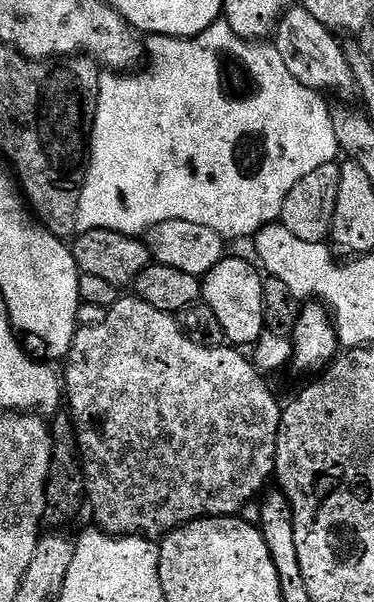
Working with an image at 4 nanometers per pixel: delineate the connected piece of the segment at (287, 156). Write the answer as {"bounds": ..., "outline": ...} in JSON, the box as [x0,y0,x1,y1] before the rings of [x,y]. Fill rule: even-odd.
{"bounds":[77,20,340,240],"outline":[[[223,20],[206,28],[206,32],[202,32],[199,38],[167,38],[164,34],[157,34],[149,37],[147,41],[146,54],[149,59],[152,57],[152,63],[148,67],[145,65],[139,72],[104,72],[100,75],[96,119],[92,125],[90,139],[90,157],[86,163],[84,184],[80,187],[77,231],[113,230],[114,232],[140,236],[166,220],[190,220],[190,224],[202,224],[202,228],[214,228],[214,232],[218,232],[225,240],[232,240],[232,238],[248,240],[262,228],[271,224],[274,216],[280,215],[282,204],[286,204],[286,196],[290,196],[290,188],[294,188],[294,184],[298,184],[298,180],[303,180],[309,172],[315,172],[317,168],[322,168],[322,164],[337,161],[340,145],[338,144],[338,136],[334,136],[333,107],[328,106],[327,100],[329,101],[329,99],[321,91],[306,88],[306,84],[294,80],[294,76],[290,76],[290,68],[286,68],[282,56],[278,56],[275,45],[246,42],[233,32],[228,22]],[[223,54],[240,62],[241,68],[248,73],[248,78],[252,81],[253,88],[256,89],[253,94],[248,94],[245,98],[231,98],[224,91],[224,62],[220,59]],[[247,138],[257,138],[264,145],[264,159],[261,160],[256,174],[243,174],[240,171],[240,162],[236,159],[240,145]]]}

